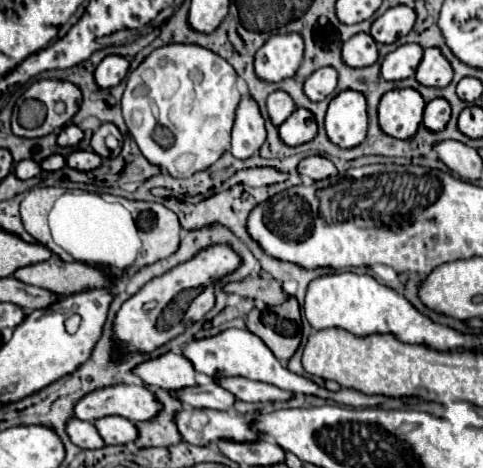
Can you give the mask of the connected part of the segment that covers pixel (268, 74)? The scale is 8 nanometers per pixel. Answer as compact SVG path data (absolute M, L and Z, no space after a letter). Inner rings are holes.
M299 33L271 35L255 55L255 71L269 83L293 77L303 59L303 37Z

